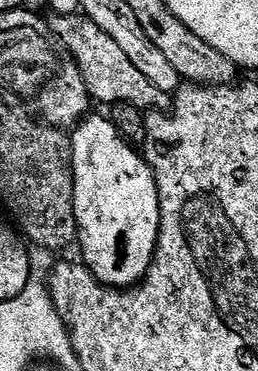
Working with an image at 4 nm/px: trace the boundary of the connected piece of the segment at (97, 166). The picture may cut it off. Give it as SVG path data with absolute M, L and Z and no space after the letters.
M90 114L71 138L79 247L85 250L84 266L90 267L107 287L132 289L149 274L157 257L161 237L157 176L146 156L140 155L121 136L120 129L101 115Z

